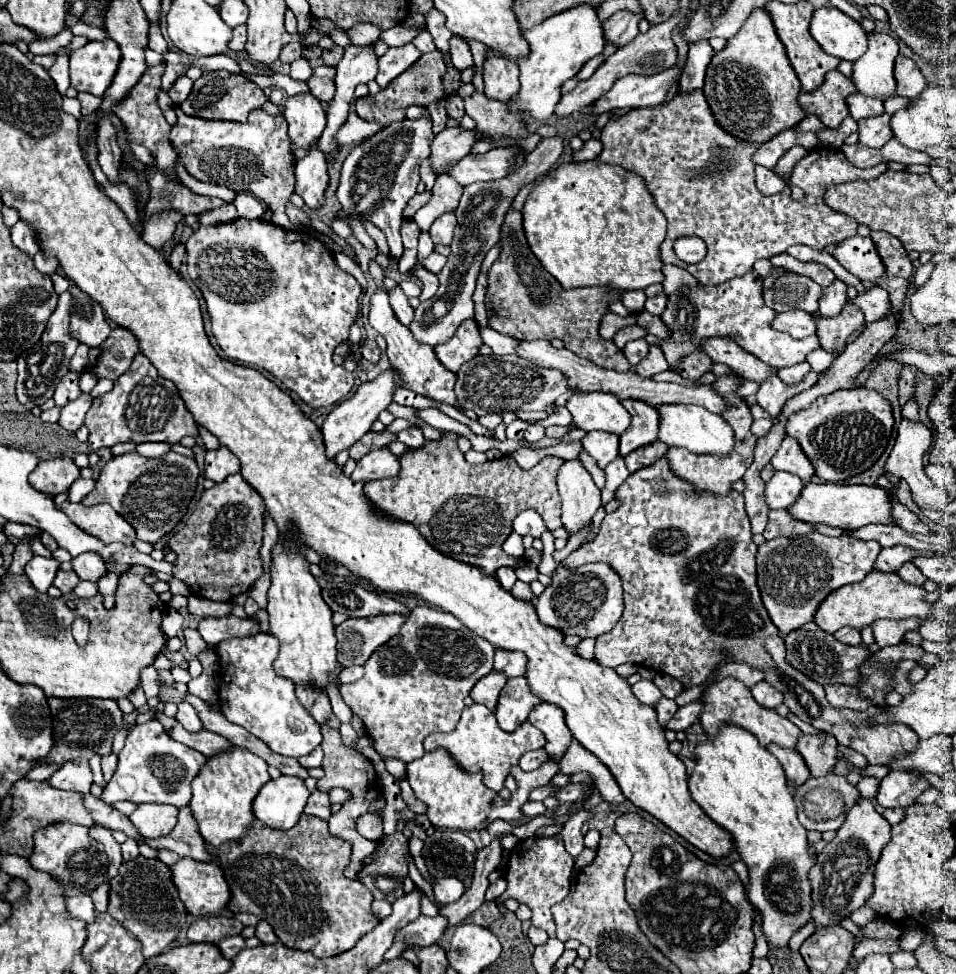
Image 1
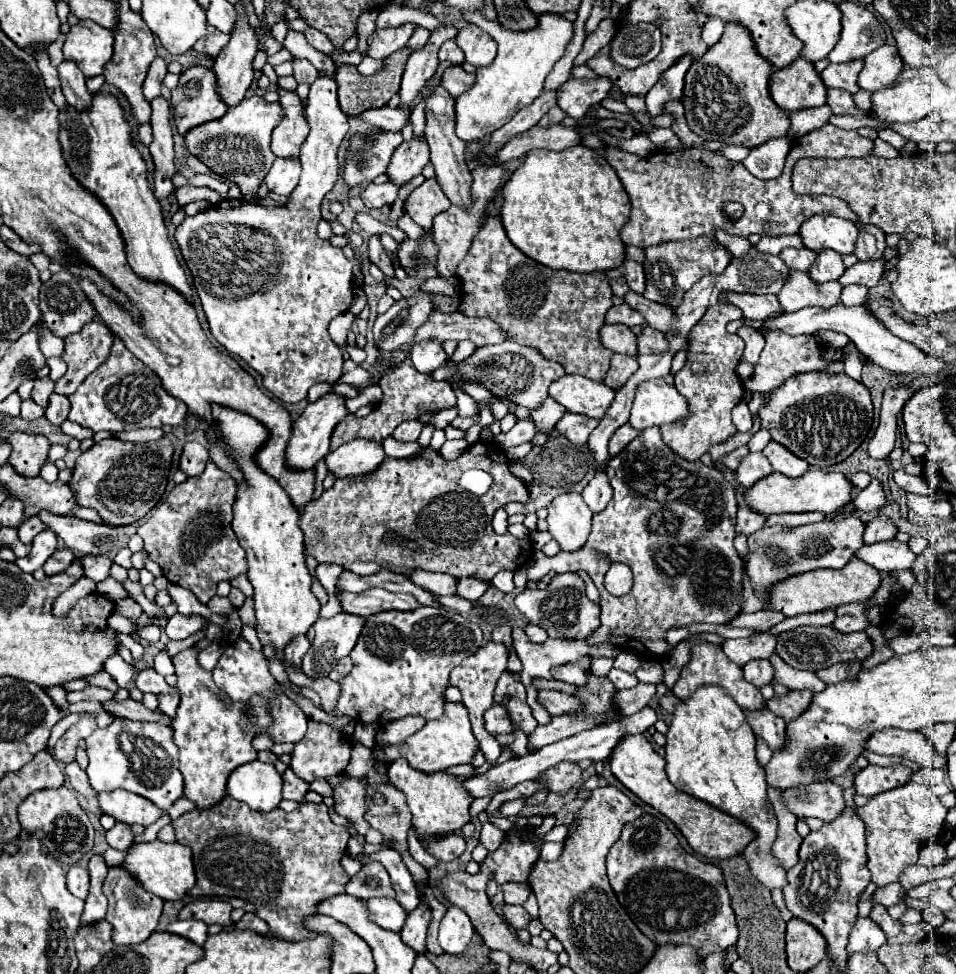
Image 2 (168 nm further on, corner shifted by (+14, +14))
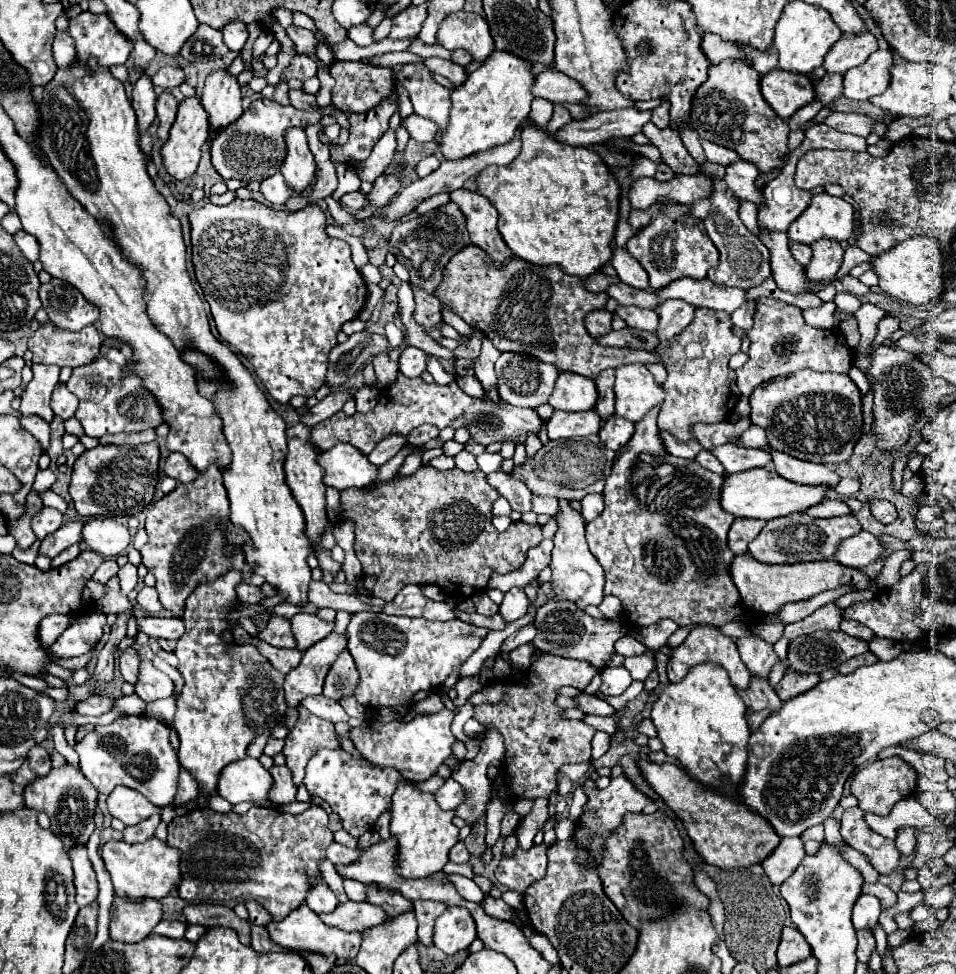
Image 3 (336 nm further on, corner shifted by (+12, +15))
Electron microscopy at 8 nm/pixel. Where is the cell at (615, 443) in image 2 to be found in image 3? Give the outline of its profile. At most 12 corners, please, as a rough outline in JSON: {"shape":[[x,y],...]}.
{"shape":[[617,414],[601,426],[605,448],[617,452],[631,440],[633,422]]}

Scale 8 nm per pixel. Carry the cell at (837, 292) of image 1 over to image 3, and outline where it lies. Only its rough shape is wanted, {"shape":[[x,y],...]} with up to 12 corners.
{"shape":[[819,240],[805,266],[811,282],[833,282],[843,262],[835,240]]}

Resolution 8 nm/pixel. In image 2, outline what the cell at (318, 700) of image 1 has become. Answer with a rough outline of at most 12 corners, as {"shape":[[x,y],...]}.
{"shape":[[295,637],[285,647],[285,661],[301,667],[301,657],[311,647],[305,637]]}

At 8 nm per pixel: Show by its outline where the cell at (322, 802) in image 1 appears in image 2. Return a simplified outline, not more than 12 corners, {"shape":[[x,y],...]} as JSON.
{"shape":[[291,767],[283,777],[283,799],[301,801],[309,785]]}

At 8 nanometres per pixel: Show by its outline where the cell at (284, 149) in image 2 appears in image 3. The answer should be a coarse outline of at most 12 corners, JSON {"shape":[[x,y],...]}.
{"shape":[[303,128],[285,132],[281,174],[299,194],[313,178],[315,160]]}

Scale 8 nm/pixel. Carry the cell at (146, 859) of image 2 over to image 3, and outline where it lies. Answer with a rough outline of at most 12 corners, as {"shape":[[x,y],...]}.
{"shape":[[111,840],[117,896],[161,900],[181,880],[179,848]]}

